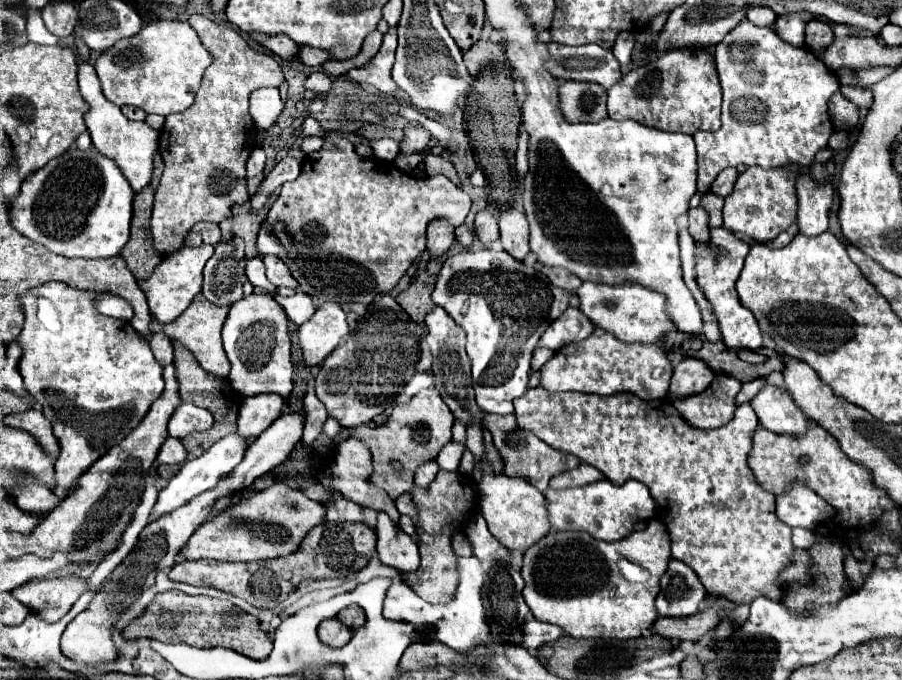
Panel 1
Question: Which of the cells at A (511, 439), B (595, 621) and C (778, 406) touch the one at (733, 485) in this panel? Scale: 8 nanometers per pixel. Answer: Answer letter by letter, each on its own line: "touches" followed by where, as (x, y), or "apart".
A: touches (544, 441)
B: touches (668, 534)
C: touches (754, 411)

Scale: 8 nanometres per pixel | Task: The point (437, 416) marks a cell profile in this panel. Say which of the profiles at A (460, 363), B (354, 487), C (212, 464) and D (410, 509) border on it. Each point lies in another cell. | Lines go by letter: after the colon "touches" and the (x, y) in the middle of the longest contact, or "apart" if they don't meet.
A: touches (446, 404)
B: touches (372, 468)
C: apart
D: touches (401, 494)

